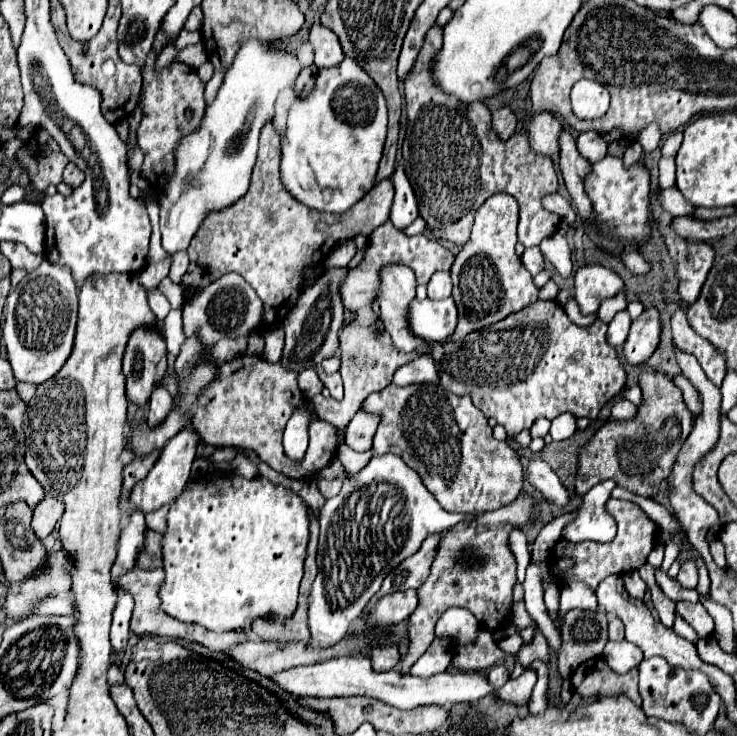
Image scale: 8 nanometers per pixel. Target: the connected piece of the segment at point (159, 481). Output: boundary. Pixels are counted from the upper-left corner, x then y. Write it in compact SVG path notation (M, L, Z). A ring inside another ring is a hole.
M181 430L175 438L171 438L163 446L161 456L157 458L157 464L151 468L147 478L135 484L129 500L143 512L153 512L153 510L161 508L163 504L171 504L171 500L175 500L177 492L181 492L189 480L191 464L197 456L197 444L199 444L199 436L195 434L195 430Z

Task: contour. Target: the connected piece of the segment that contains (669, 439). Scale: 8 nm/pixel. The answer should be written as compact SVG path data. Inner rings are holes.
M641 372L639 388L643 402L637 408L639 422L633 436L625 436L625 420L609 420L595 436L579 450L575 492L587 494L599 480L615 480L617 486L627 488L633 494L653 498L659 492L661 482L671 474L675 456L687 440L695 416L683 402L681 390L673 384L673 378L663 372ZM647 424L651 424L647 432Z

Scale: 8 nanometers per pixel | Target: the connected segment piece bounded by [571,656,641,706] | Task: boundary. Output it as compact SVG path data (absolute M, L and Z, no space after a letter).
M603 656L579 664L571 676L571 684L573 690L577 690L585 698L623 692L635 704L641 706L641 696L637 692L637 668L629 670L625 676L617 676L617 672L607 668Z

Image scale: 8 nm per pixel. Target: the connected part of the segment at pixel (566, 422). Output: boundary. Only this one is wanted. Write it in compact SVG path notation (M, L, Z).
M563 414L563 416L557 416L557 420L551 422L551 438L553 440L567 440L569 436L575 434L575 416L571 414Z

